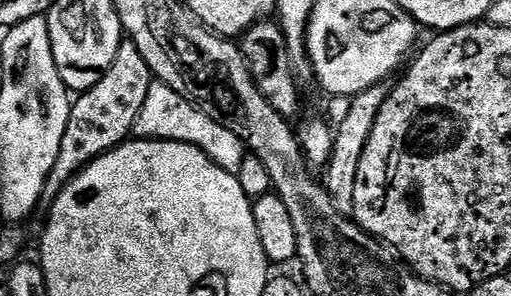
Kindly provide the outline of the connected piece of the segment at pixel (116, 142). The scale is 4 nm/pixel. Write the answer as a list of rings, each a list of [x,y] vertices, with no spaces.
[[[121,41],[114,64],[110,64],[102,80],[73,101],[66,136],[62,136],[62,148],[58,148],[58,160],[44,185],[45,203],[55,202],[64,187],[95,158],[129,141],[134,120],[138,120],[138,112],[142,112],[142,104],[146,104],[146,92],[150,92],[153,81],[146,60],[142,60],[142,52],[138,52],[133,42]]]

